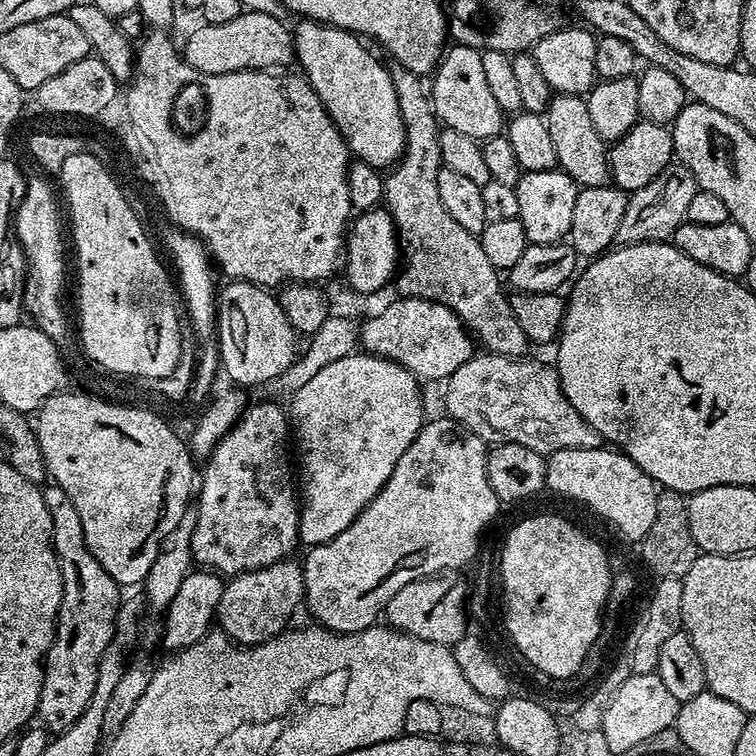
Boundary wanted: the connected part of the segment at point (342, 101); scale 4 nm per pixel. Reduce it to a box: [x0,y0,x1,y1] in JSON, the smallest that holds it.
[292,18,404,169]

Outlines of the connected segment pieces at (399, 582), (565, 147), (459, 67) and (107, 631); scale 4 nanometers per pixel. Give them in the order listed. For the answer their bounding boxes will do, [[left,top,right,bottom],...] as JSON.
[[302,418,502,632],[546,95,609,188],[430,43,506,142],[38,482,122,734]]

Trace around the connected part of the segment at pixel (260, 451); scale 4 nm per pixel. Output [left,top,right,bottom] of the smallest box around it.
[192,404,301,578]

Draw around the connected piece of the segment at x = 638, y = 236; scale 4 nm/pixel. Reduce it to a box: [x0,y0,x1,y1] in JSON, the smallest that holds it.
[616,164,698,244]

